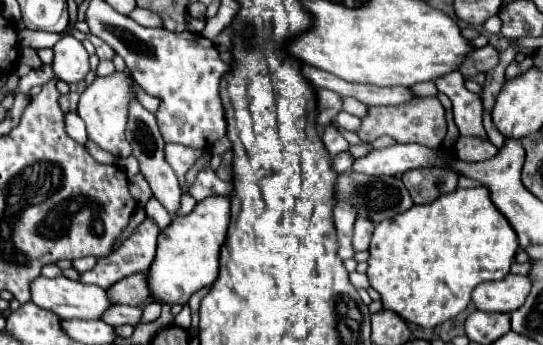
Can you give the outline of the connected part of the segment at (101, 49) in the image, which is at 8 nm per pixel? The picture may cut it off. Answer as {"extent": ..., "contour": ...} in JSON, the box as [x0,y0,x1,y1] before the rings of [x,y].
{"extent":[88,37,116,59],"contour":[[[88,37],[90,39],[90,43],[96,47],[96,55],[100,57],[100,59],[112,59],[116,53],[102,41],[102,39],[98,39],[98,37]]]}

